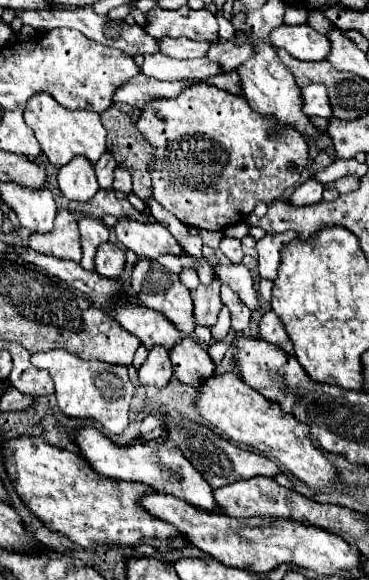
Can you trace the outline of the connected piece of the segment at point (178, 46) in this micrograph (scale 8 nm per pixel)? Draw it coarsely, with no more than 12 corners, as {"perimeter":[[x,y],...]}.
{"perimeter":[[161,37],[161,53],[175,59],[203,57],[205,41]]}

